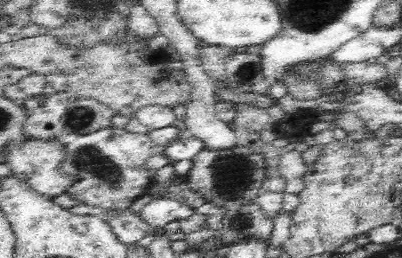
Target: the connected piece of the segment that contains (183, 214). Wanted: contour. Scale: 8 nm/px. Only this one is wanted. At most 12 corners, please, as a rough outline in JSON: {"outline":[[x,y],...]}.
{"outline":[[165,195],[148,203],[141,217],[153,228],[185,221],[195,207]]}

